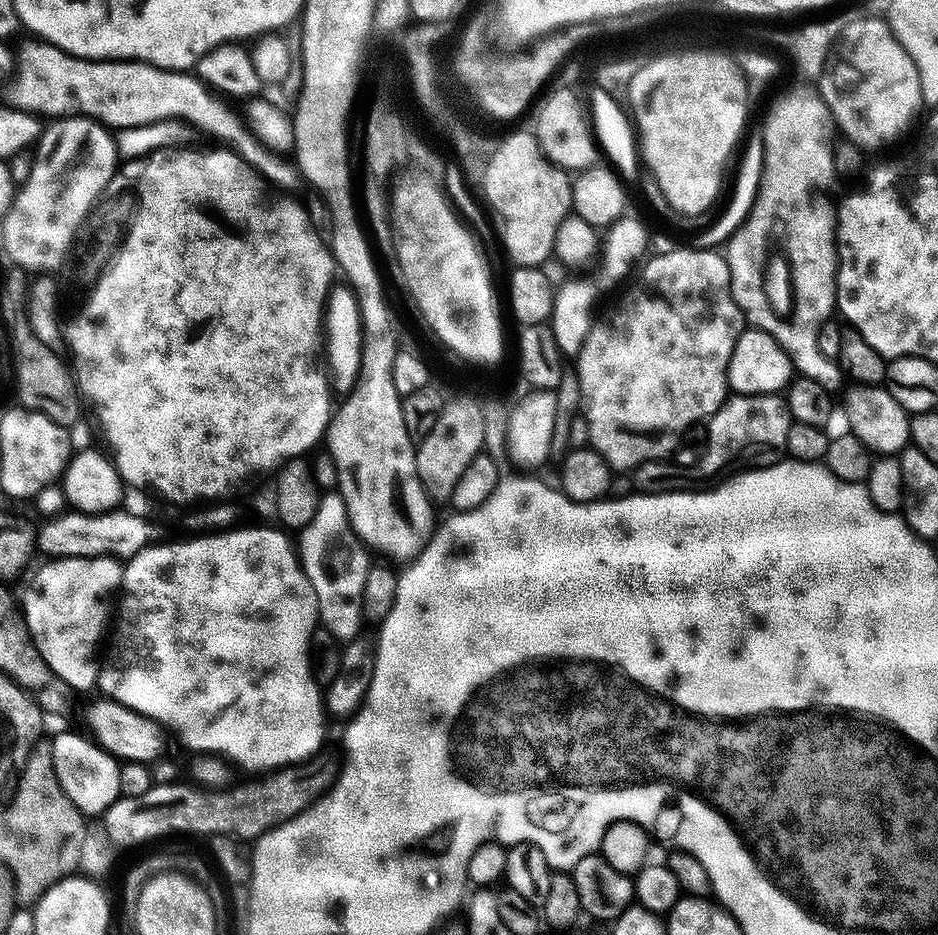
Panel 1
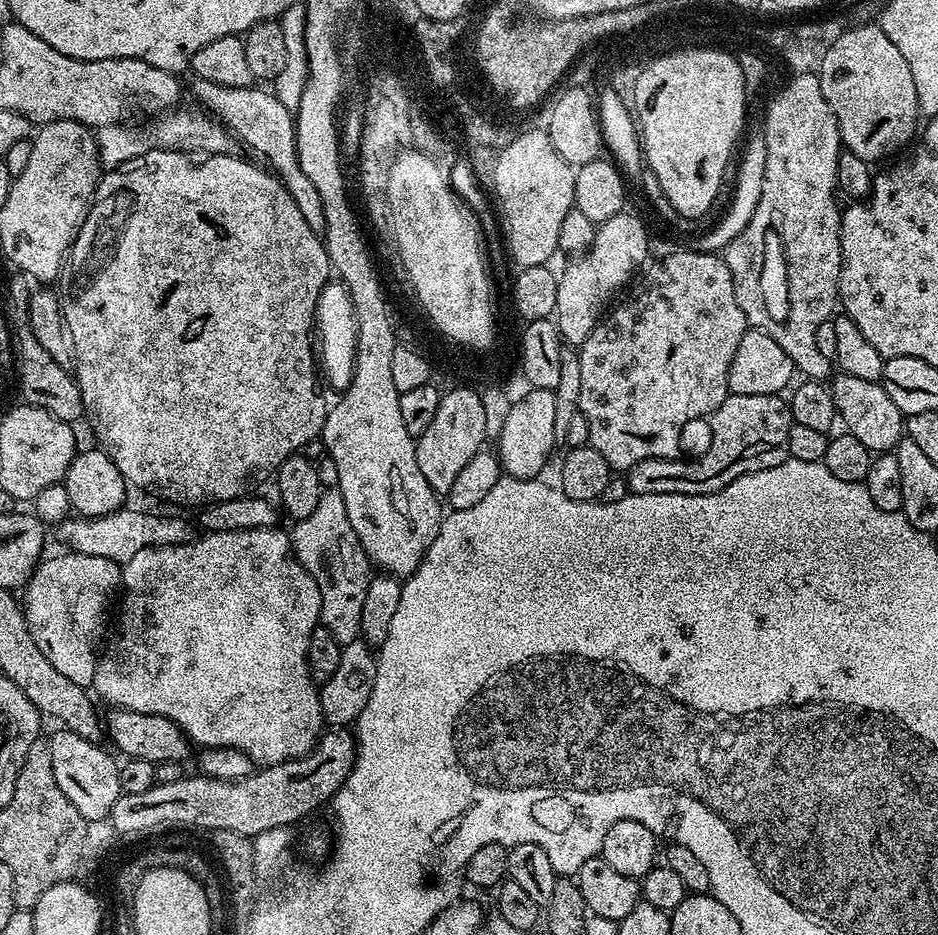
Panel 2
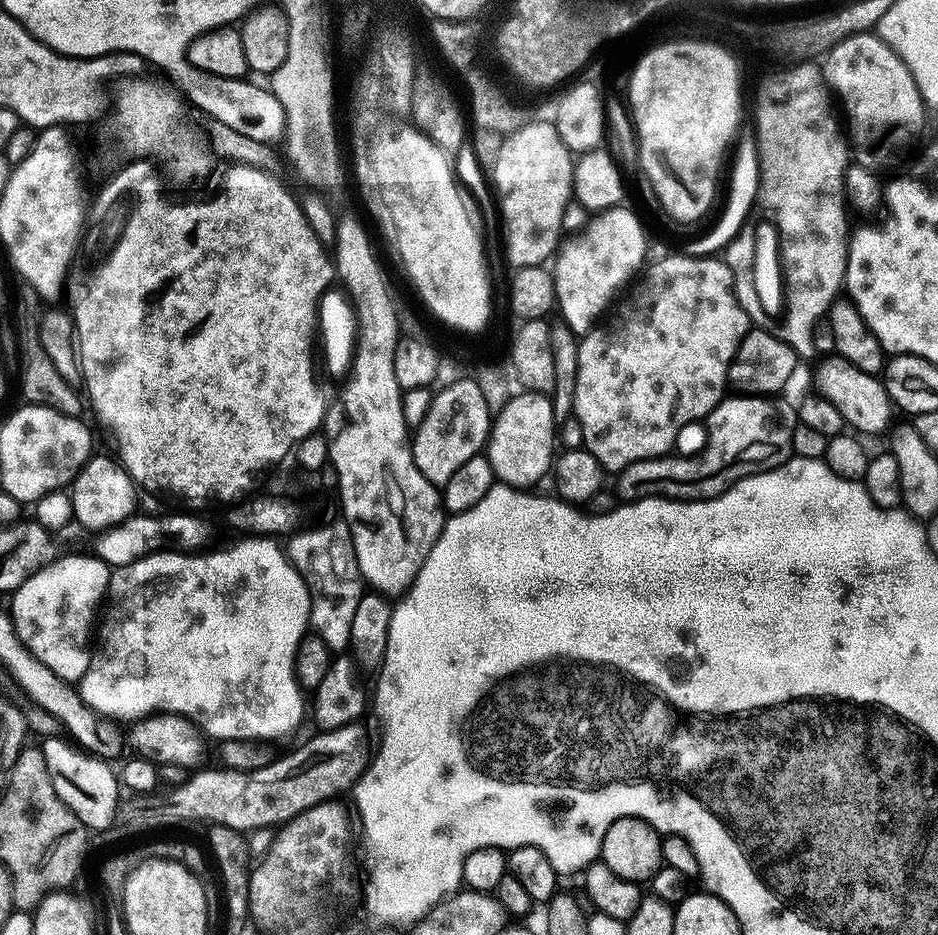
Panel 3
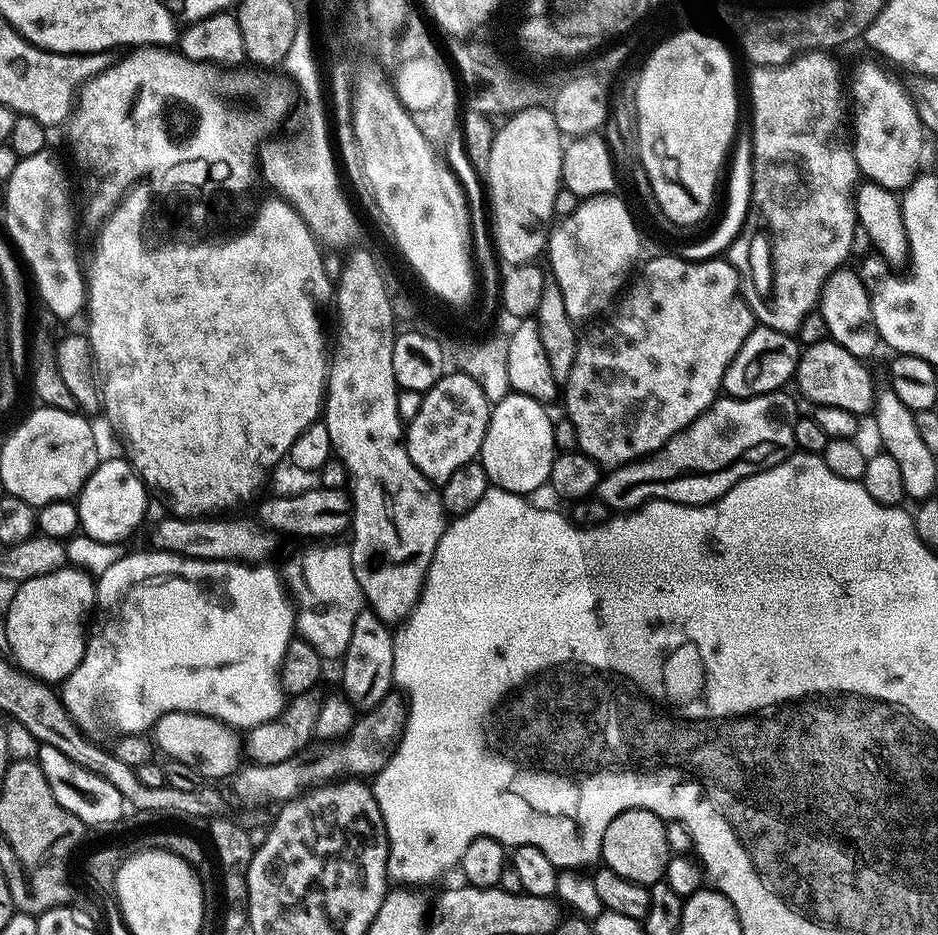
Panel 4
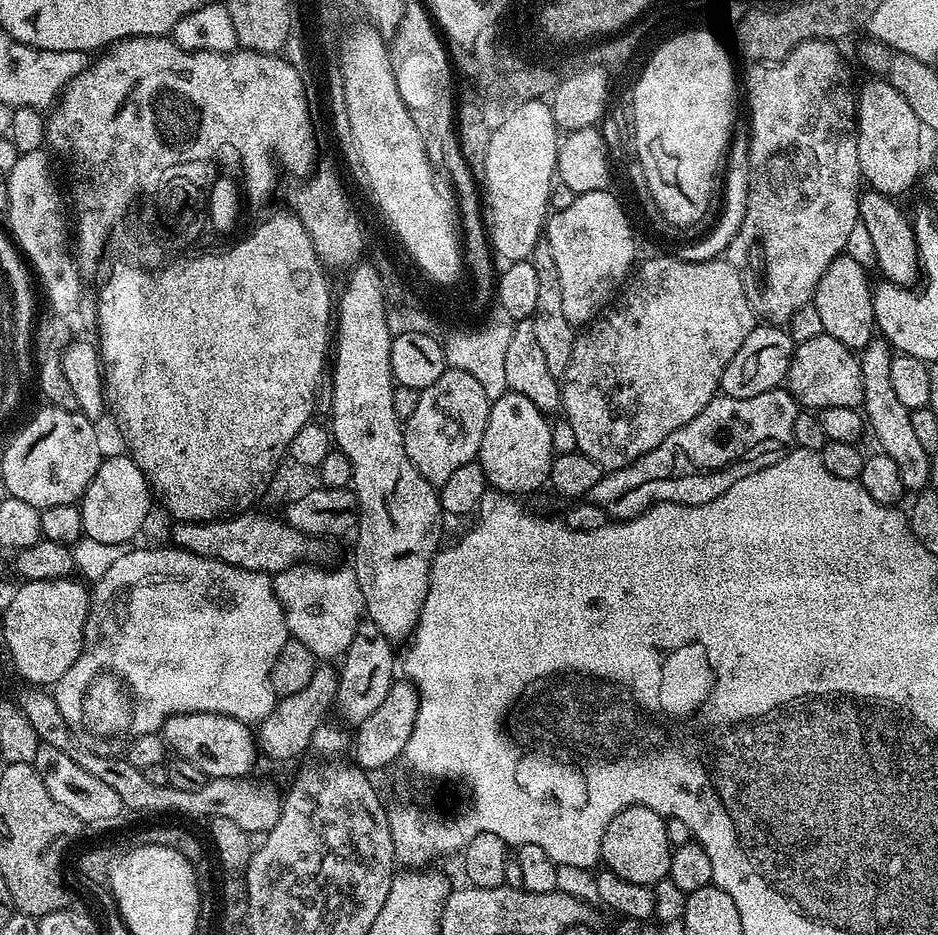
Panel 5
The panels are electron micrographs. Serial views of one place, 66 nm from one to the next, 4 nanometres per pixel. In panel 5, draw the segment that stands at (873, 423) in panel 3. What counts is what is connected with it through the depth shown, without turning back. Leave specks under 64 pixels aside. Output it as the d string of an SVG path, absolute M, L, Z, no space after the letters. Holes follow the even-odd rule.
M825 335L810 338L810 342L793 347L786 388L804 410L819 410L830 406L859 409L864 403L862 370L857 353L838 339Z

